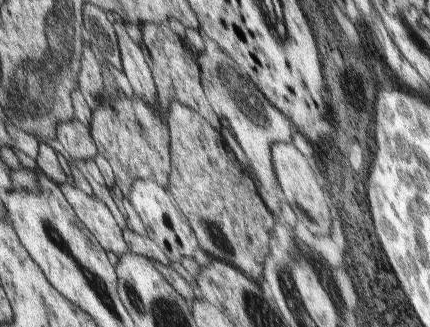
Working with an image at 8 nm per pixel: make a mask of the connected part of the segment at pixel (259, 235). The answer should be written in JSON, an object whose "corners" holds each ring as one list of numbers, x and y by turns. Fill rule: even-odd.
{"corners":[[176,100,170,106,170,118,172,118,174,172,172,173,172,186,169,189,175,202,188,215,198,235,201,248,210,257,223,260,226,264,241,270,253,281,262,284,265,277,265,263,270,255,268,232,274,228,274,218,266,210,250,176,242,170,242,166,234,158,234,154,224,146,220,134,218,134,218,142,216,142,216,136,212,134,216,130,212,128,212,124,203,114]]}

